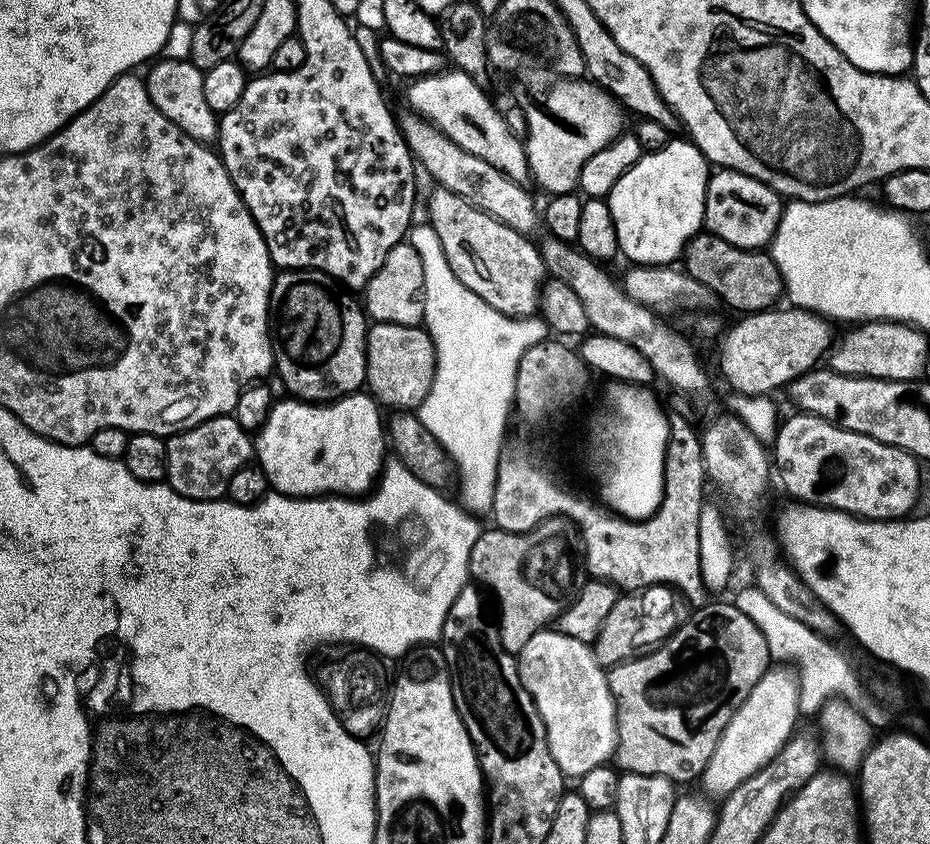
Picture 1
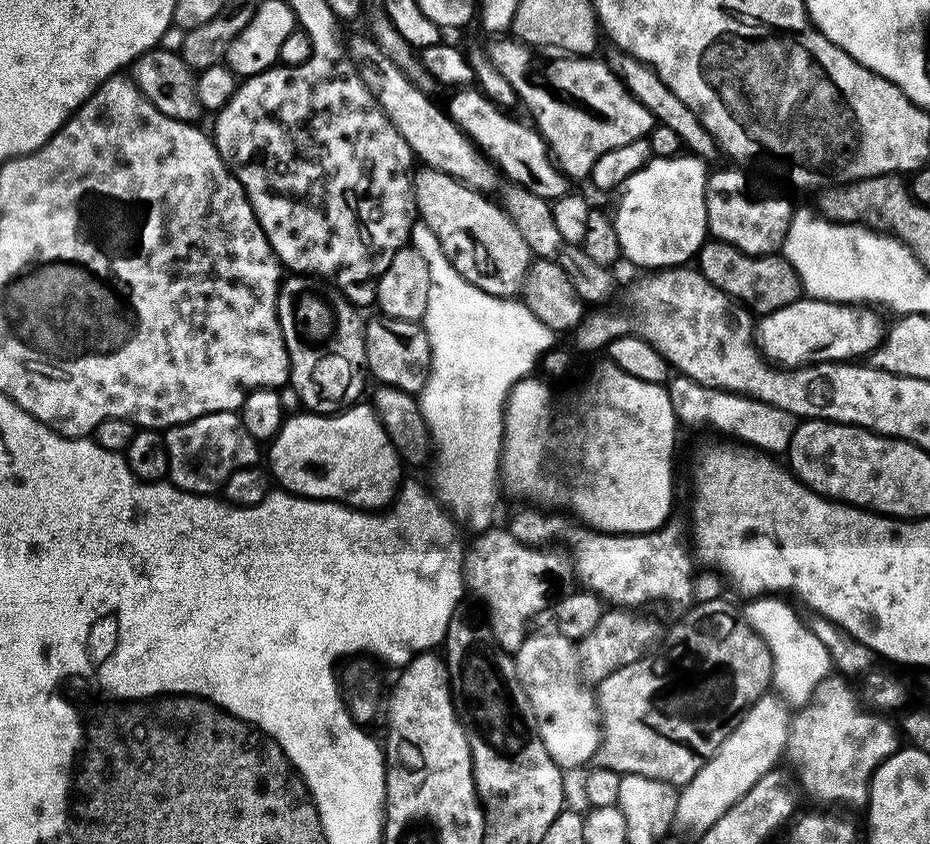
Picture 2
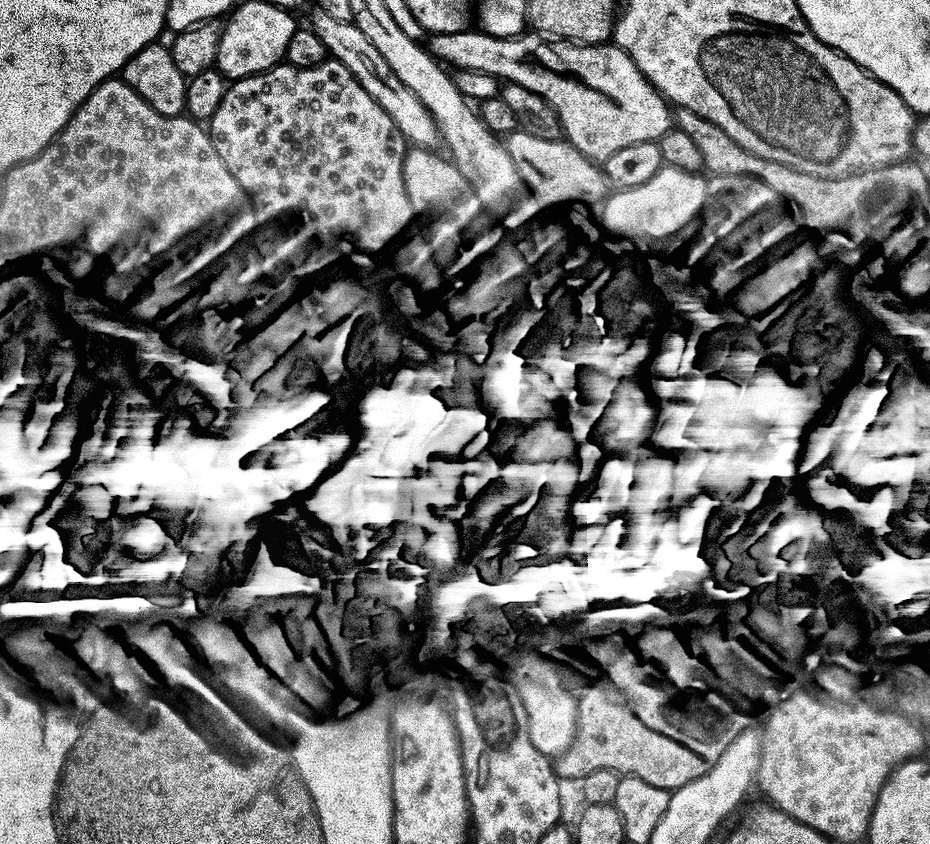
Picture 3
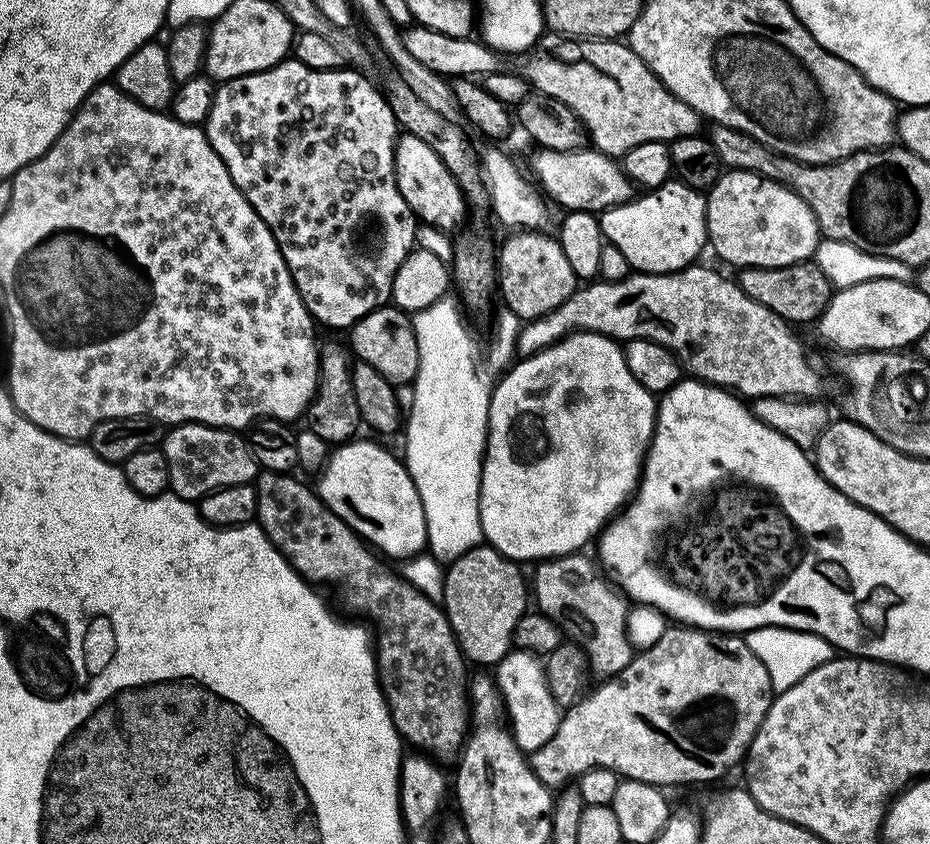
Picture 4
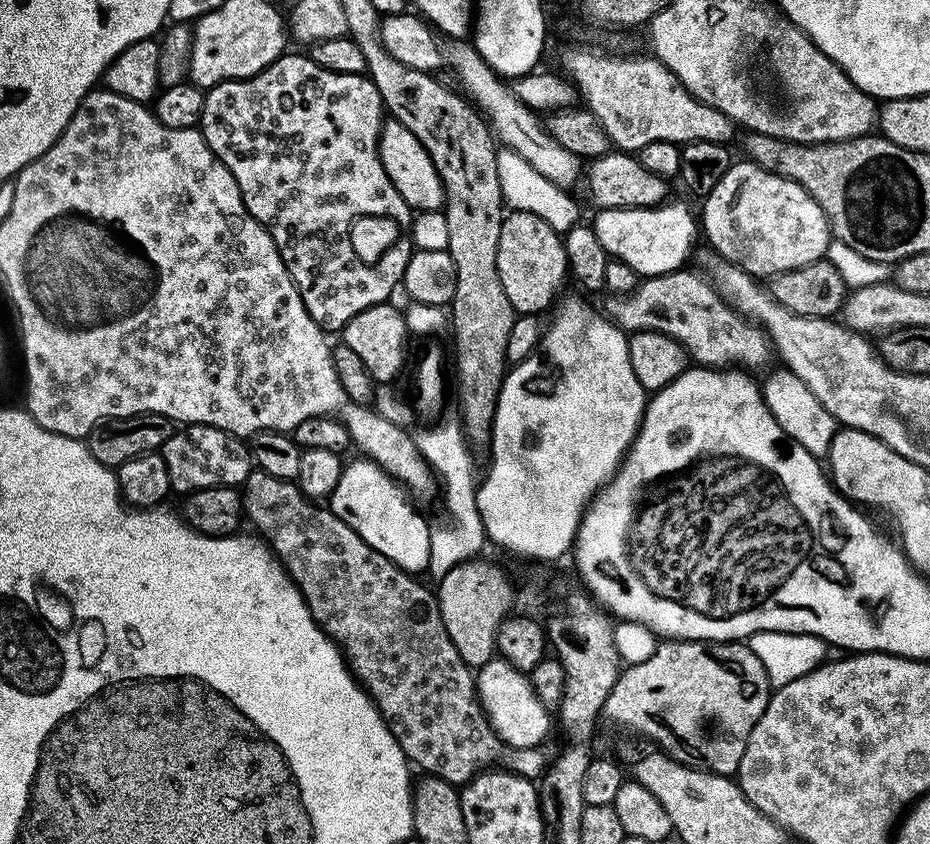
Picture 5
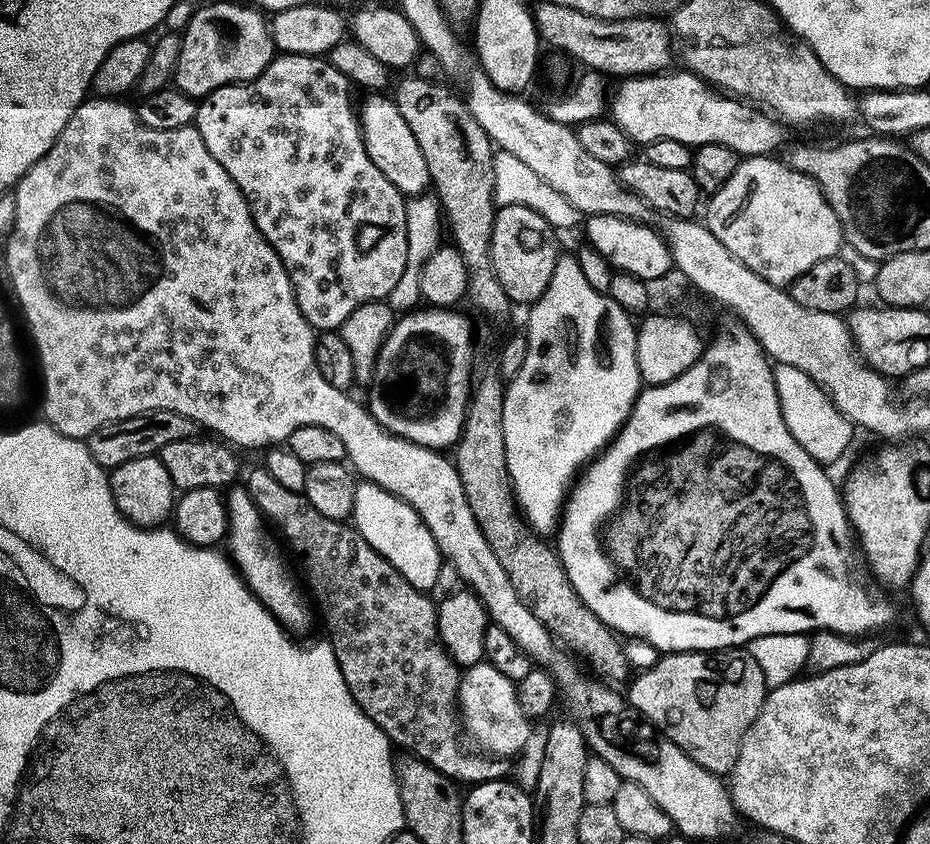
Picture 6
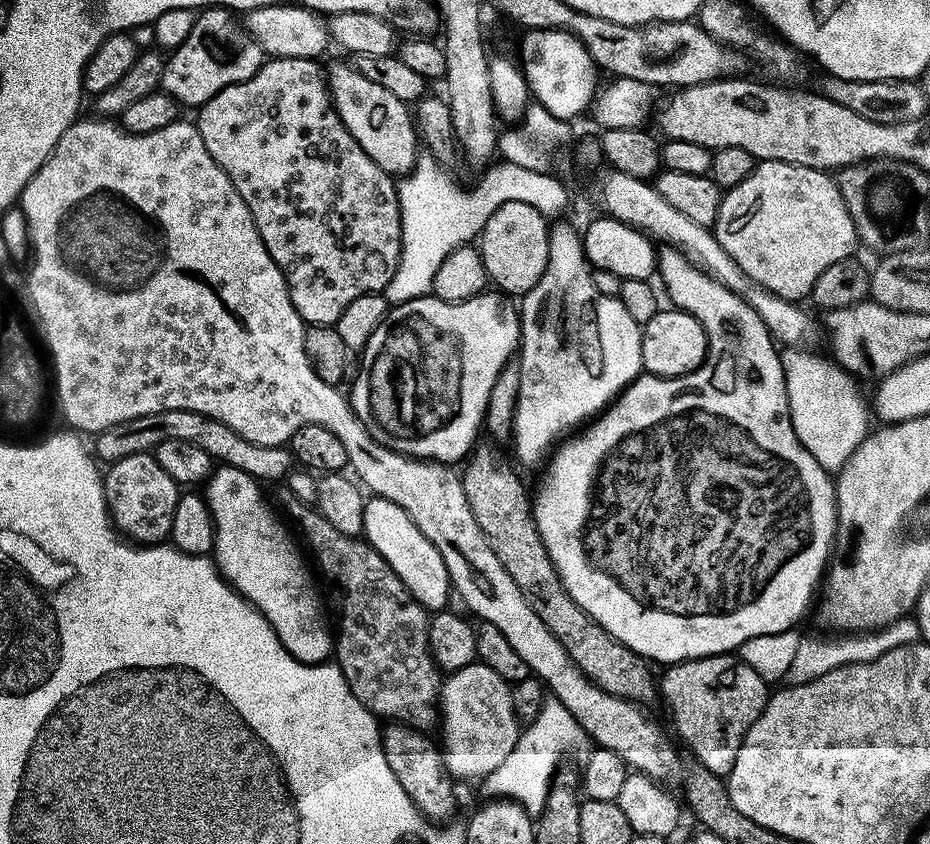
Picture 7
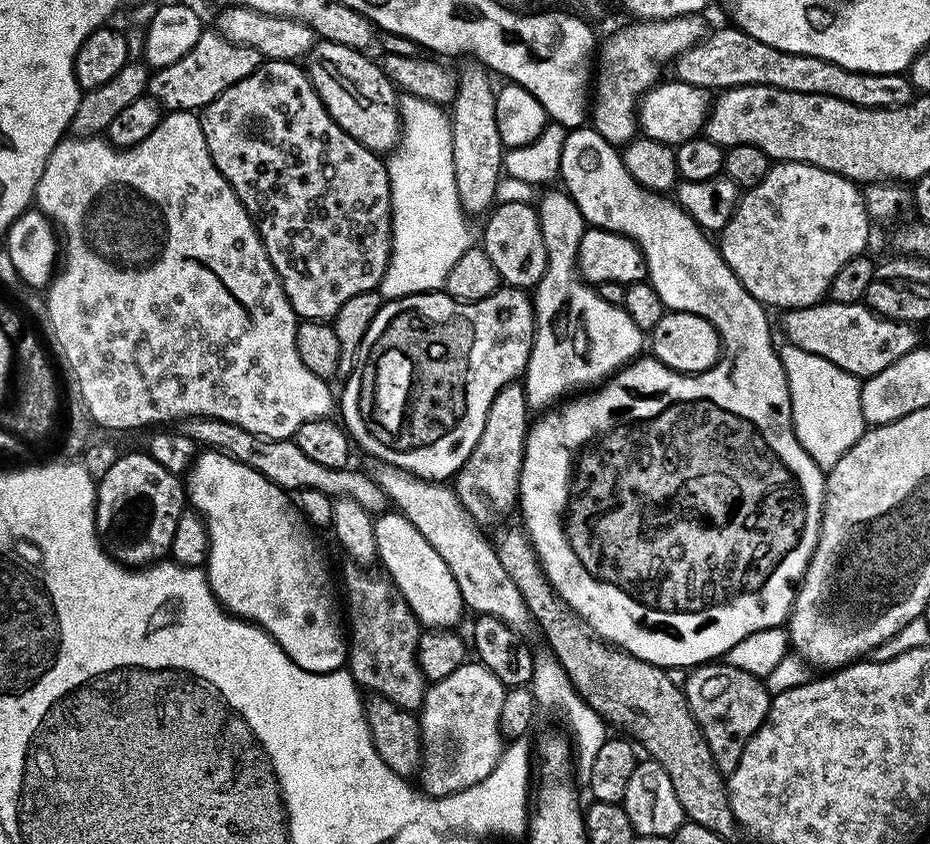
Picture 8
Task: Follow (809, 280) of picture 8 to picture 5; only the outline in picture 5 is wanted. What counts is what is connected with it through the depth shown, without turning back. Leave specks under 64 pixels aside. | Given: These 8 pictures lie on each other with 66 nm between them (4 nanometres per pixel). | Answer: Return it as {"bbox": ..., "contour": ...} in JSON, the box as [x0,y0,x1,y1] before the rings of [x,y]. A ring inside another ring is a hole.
{"bbox":[702,162,830,278],"contour":[[[733,162],[730,170],[726,170],[726,174],[722,174],[722,182],[718,182],[718,186],[714,186],[714,190],[710,190],[710,194],[703,197],[704,216],[702,212],[702,236],[712,243],[712,248],[717,257],[721,260],[729,260],[732,265],[740,268],[743,272],[748,273],[749,277],[771,278],[777,276],[780,272],[789,272],[795,268],[801,268],[807,264],[813,264],[814,261],[821,259],[825,255],[824,252],[828,248],[828,240],[830,241],[830,229],[828,227],[828,219],[826,214],[822,214],[822,206],[818,206],[818,202],[814,202],[814,198],[810,198],[810,194],[802,187],[798,186],[798,182],[794,182],[790,178],[782,178],[778,174],[770,174],[770,170],[762,170],[762,166],[751,162]]]}

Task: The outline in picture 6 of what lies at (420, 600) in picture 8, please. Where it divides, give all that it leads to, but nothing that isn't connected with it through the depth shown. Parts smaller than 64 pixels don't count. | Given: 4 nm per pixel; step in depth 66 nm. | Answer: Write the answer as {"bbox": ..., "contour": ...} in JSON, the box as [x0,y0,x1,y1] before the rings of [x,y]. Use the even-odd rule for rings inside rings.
{"bbox":[350,483,442,590],"contour":[[[357,483],[350,520],[362,538],[366,538],[366,542],[370,542],[370,546],[410,582],[410,586],[431,590],[438,582],[442,567],[440,547],[420,515],[405,500],[382,490],[377,484]]]}

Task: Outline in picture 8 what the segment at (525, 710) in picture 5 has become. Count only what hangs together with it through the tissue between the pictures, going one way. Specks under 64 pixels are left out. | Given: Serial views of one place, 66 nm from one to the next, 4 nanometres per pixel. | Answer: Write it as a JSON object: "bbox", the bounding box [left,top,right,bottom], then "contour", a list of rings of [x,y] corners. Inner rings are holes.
{"bbox":[418,662,506,798],"contour":[[[469,662],[458,666],[458,670],[454,670],[454,674],[435,681],[425,691],[424,702],[418,709],[422,749],[418,781],[420,780],[419,787],[424,795],[435,798],[461,792],[482,782],[482,778],[486,778],[486,774],[490,774],[490,770],[494,770],[494,766],[500,760],[501,752],[506,747],[500,722],[502,698],[505,691],[504,683],[498,678],[494,678],[494,674],[490,674],[490,670],[486,670],[479,662]]]}

